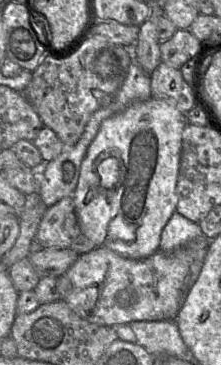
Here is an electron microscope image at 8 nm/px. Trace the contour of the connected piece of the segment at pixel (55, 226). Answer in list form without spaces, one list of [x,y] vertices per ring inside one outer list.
[[[67,196],[49,206],[38,226],[38,248],[69,248],[81,234],[73,196]]]

